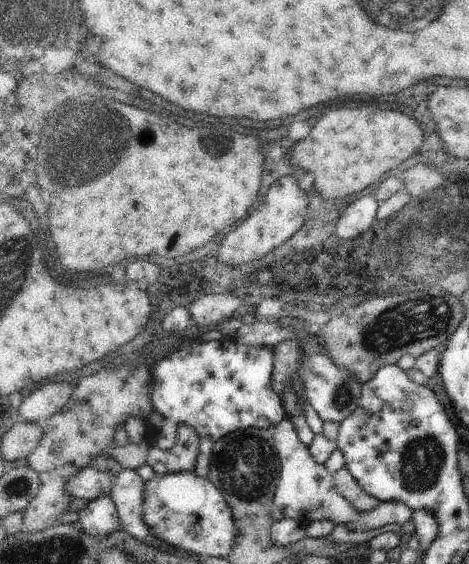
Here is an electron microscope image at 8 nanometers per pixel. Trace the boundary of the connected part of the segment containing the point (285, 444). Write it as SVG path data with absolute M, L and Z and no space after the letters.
M285 417L273 429L275 429L273 443L275 443L275 451L279 455L279 465L281 465L275 497L271 503L271 521L273 523L277 523L281 519L297 519L299 525L307 527L311 521L329 521L333 527L343 525L343 527L349 527L351 531L367 531L373 527L383 527L385 523L405 525L407 521L411 521L413 509L409 509L405 503L381 503L379 507L375 507L367 513L353 511L353 507L347 503L347 499L343 499L337 493L333 475L325 469L325 465L315 463L307 445L303 445L299 441L297 423L293 423L289 417Z

